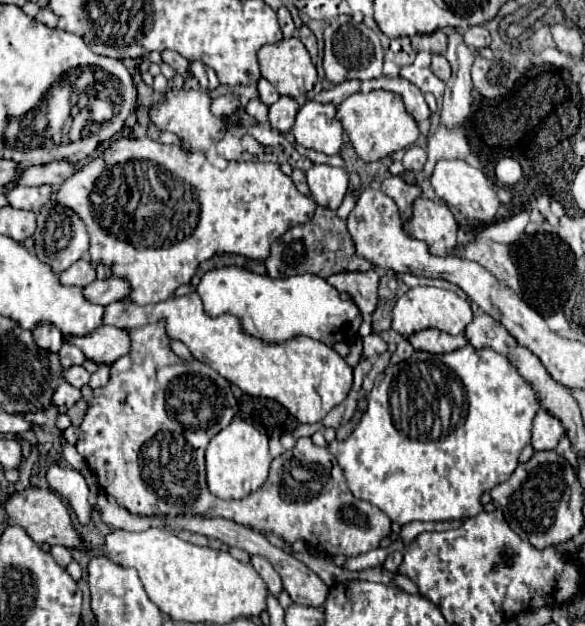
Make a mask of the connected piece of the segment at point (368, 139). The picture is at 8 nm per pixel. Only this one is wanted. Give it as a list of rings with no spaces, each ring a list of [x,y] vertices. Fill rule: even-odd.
[[[377,89],[369,93],[353,93],[337,107],[337,119],[343,123],[345,133],[363,161],[379,161],[399,149],[407,149],[419,137],[415,119],[411,119],[403,107],[403,99],[393,91]]]

